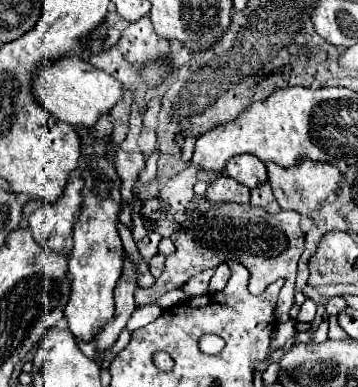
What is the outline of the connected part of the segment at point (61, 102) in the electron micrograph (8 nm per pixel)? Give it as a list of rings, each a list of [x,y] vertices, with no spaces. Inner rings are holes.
[[[78,55],[62,57],[34,77],[34,95],[42,105],[60,121],[66,121],[76,127],[92,127],[102,115],[108,115],[112,107],[122,99],[122,85],[102,69],[92,67]]]

